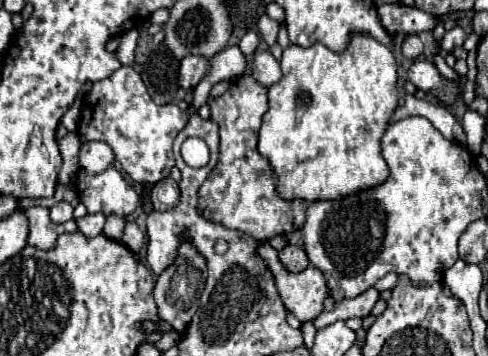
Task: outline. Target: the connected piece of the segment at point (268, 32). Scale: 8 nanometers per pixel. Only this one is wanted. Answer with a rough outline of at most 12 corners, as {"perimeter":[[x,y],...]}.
{"perimeter":[[267,16],[257,22],[257,32],[267,46],[277,40],[279,24]]}

